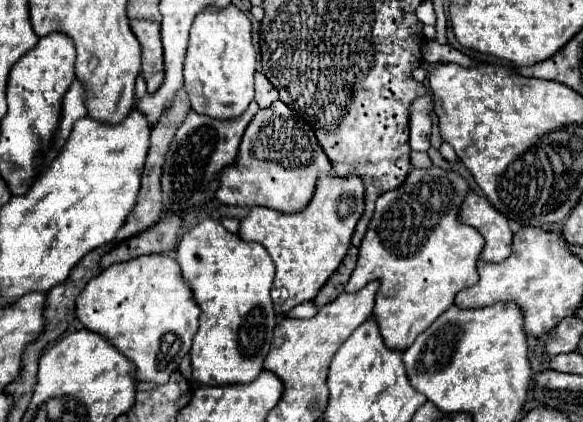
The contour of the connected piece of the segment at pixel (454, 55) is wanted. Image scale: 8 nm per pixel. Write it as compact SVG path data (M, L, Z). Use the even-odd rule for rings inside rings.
M426 42L426 46L422 48L422 54L424 54L424 60L430 62L430 64L446 64L446 62L454 62L454 64L460 64L464 68L468 66L474 66L476 62L472 58L468 58L466 54L454 50L450 44L442 46L438 42Z

